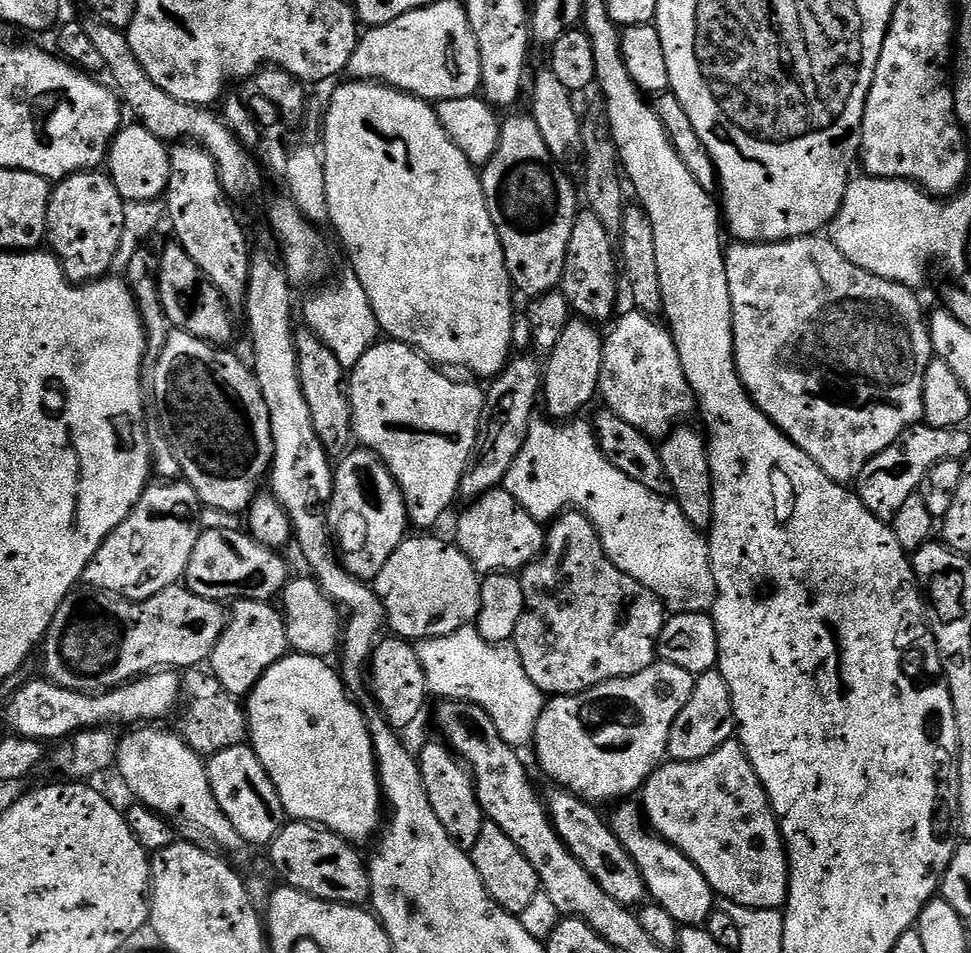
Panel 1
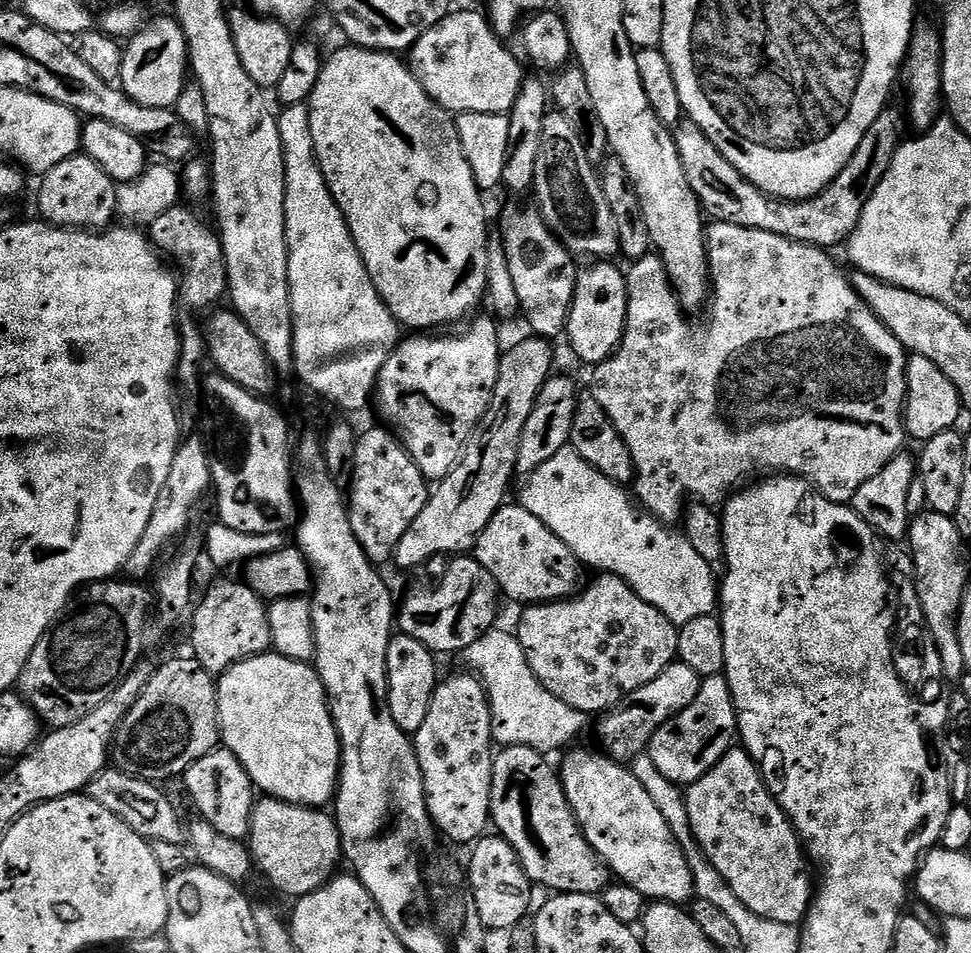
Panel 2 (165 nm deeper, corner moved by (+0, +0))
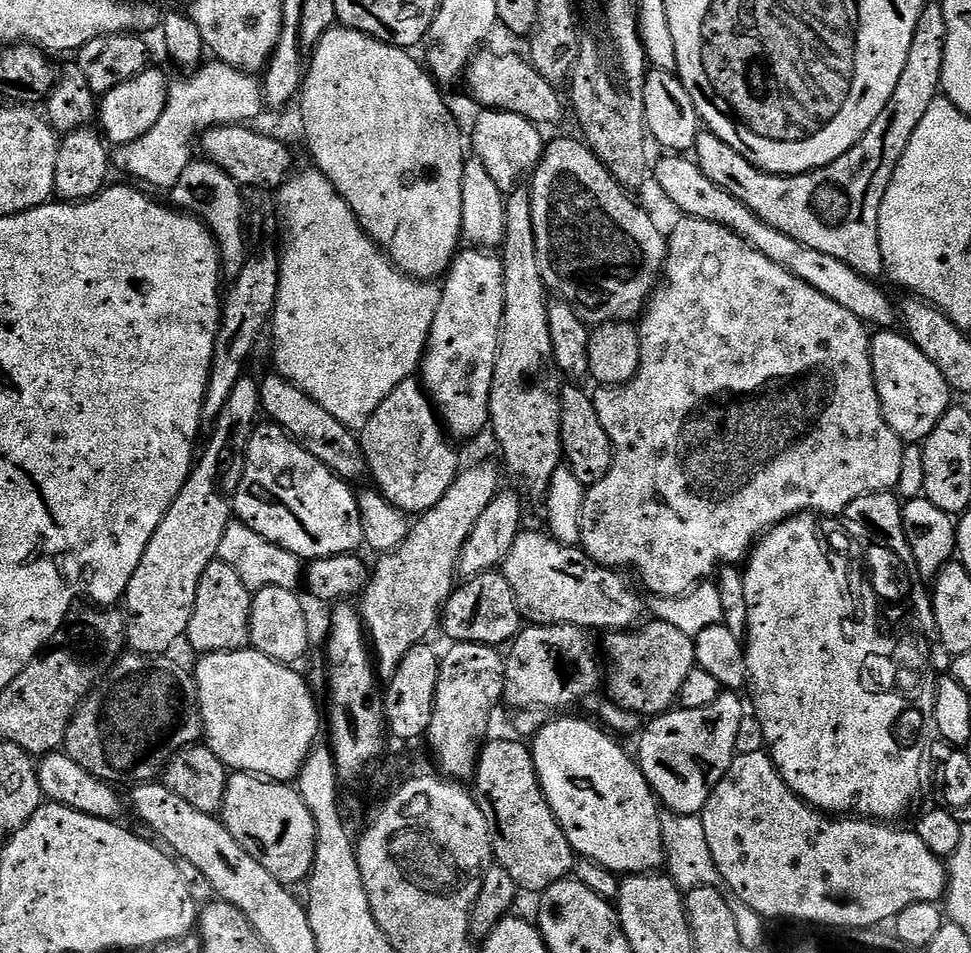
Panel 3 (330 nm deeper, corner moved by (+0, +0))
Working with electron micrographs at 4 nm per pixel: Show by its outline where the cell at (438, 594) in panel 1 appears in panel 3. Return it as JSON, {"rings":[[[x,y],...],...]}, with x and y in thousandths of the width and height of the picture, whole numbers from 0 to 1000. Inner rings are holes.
{"rings":[[[508,598],[491,604],[481,605],[478,614],[467,616],[455,639],[455,663],[462,667],[462,673],[472,676],[522,677],[530,672],[538,658],[538,647],[529,619],[521,611],[518,599]]]}

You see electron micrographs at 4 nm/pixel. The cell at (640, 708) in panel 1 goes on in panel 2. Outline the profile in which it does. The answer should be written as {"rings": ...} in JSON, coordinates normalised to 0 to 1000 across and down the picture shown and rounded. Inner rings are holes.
{"rings":[[[694,695],[674,711],[674,716],[665,716],[661,724],[653,724],[650,732],[642,738],[635,739],[627,747],[621,748],[614,760],[614,768],[622,775],[621,788],[629,793],[631,797],[640,800],[650,800],[666,786],[668,779],[691,751],[696,751],[715,732],[719,732],[721,715],[723,710],[711,699]]]}

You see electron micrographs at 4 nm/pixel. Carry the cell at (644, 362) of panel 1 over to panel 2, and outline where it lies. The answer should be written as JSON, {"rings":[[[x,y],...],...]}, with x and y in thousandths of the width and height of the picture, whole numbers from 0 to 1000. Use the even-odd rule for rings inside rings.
{"rings":[[[733,233],[728,236],[729,249],[729,284],[731,286],[731,322],[728,324],[729,337],[725,344],[716,344],[708,336],[705,324],[700,321],[696,305],[688,297],[688,285],[684,281],[679,268],[668,267],[659,273],[650,274],[646,282],[647,292],[647,328],[645,342],[641,350],[641,359],[634,370],[627,378],[613,383],[610,390],[610,407],[608,413],[620,426],[620,430],[628,439],[628,443],[636,451],[636,455],[645,464],[649,472],[649,481],[653,481],[654,524],[658,532],[668,541],[684,547],[692,552],[701,545],[706,526],[712,523],[722,529],[742,531],[749,526],[771,502],[784,497],[811,497],[833,504],[853,525],[861,529],[873,529],[880,523],[884,510],[896,506],[908,489],[912,489],[923,478],[928,477],[927,470],[933,463],[931,451],[931,419],[935,416],[933,405],[933,388],[936,370],[917,350],[917,346],[892,321],[892,317],[882,307],[874,286],[868,285],[854,265],[838,256],[818,254],[808,248],[793,246],[789,241],[772,241],[768,237],[756,237]]]}

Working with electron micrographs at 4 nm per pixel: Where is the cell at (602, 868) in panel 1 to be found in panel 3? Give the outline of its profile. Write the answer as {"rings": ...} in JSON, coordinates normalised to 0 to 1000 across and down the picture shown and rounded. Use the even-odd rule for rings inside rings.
{"rings":[[[504,775],[495,784],[494,795],[490,800],[488,834],[507,876],[510,906],[529,921],[532,933],[540,935],[541,932],[555,938],[571,930],[571,925],[590,918],[591,895],[562,842],[548,799],[547,784],[535,775],[526,775]]]}

